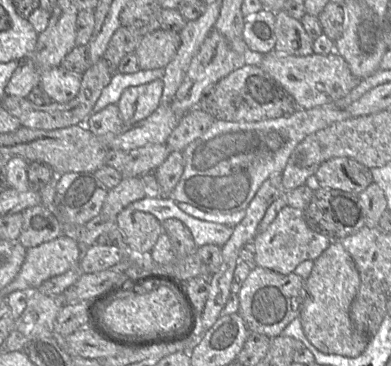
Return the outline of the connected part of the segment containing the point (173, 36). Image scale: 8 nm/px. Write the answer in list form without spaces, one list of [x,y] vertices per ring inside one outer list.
[[[159,28],[142,36],[135,50],[140,69],[165,69],[179,46],[180,34],[172,30]]]

